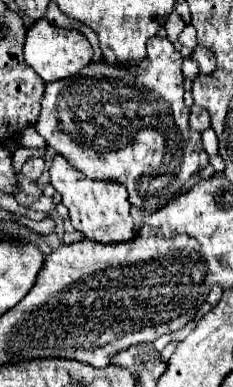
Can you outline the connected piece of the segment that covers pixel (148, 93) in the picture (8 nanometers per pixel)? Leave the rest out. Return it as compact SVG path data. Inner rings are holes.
M153 36L147 42L145 64L121 68L103 60L93 62L73 78L47 84L35 130L71 166L73 138L77 138L97 158L97 166L81 170L87 178L123 184L133 206L159 210L181 194L183 186L209 164L209 156L201 144L201 132L189 126L191 110L183 102L181 64L183 56L165 36ZM73 112L85 114L85 120L77 122L81 124L75 128L77 132L73 132Z

